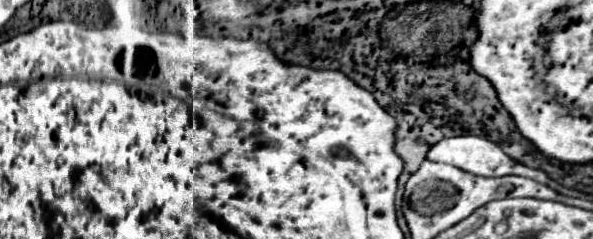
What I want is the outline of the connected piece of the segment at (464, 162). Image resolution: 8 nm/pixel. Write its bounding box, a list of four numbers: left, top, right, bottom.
[427,136,567,192]

